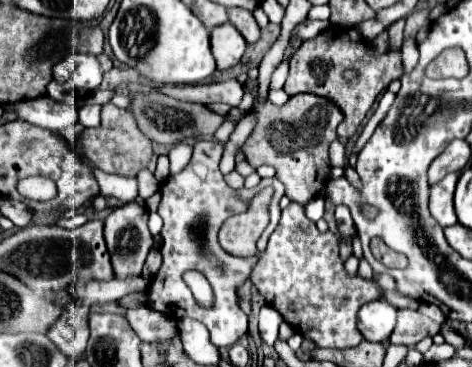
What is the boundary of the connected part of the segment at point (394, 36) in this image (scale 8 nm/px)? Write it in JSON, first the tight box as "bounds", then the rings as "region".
{"bounds":[387,19,405,49],"region":[[[399,19],[387,29],[387,33],[391,37],[391,45],[389,45],[391,49],[399,49],[399,45],[403,41],[403,27],[405,27],[405,19]]]}

